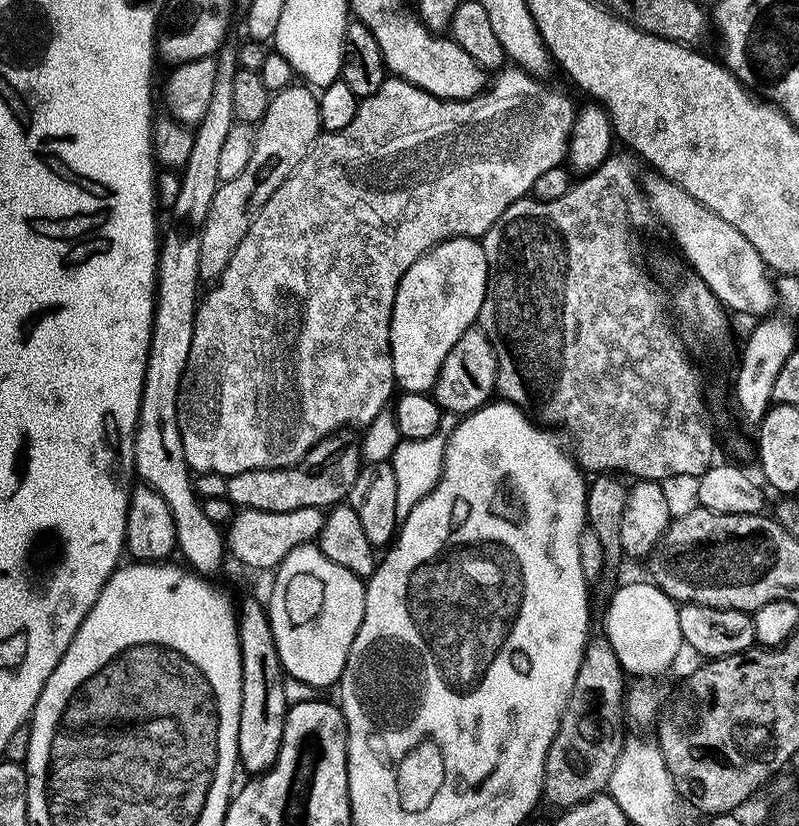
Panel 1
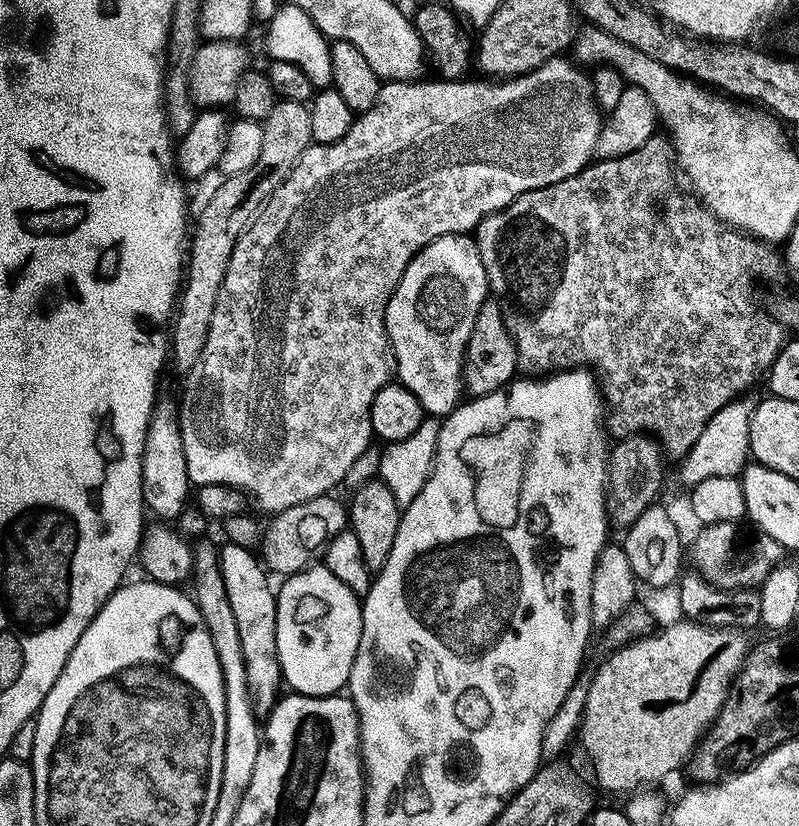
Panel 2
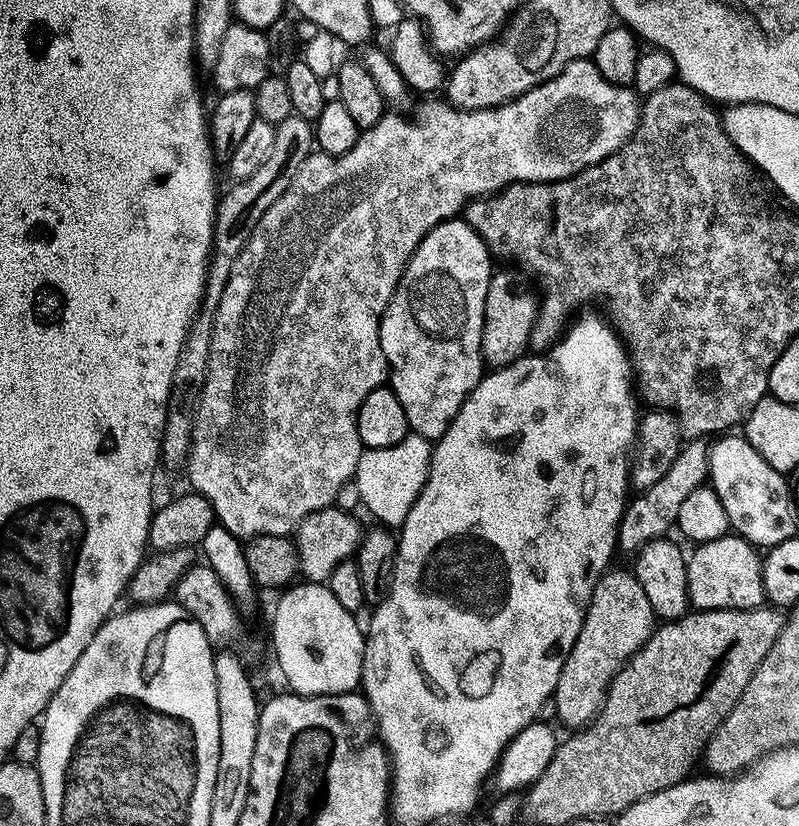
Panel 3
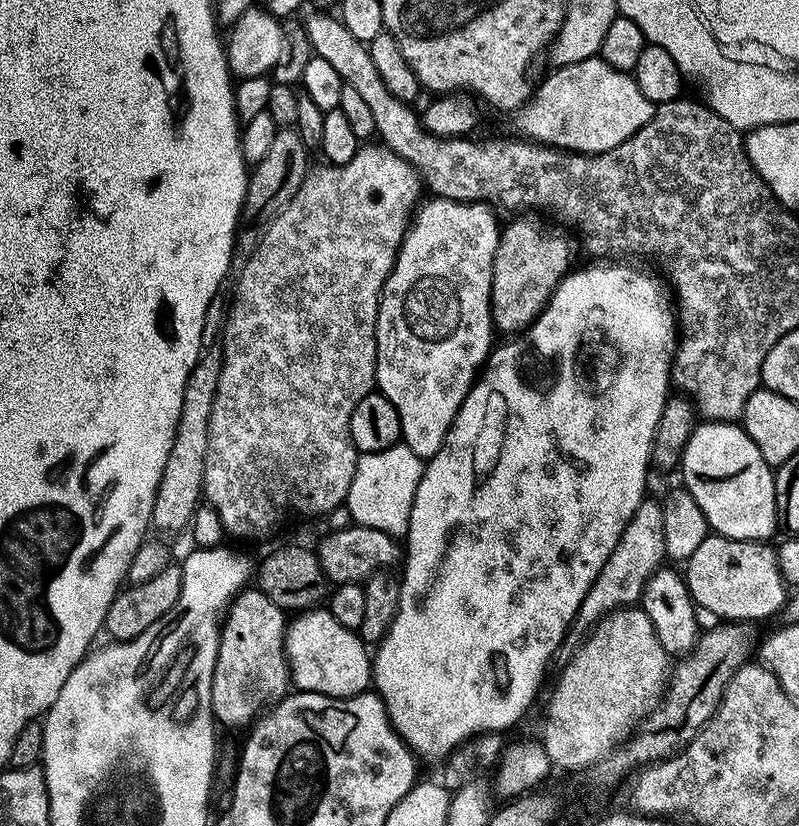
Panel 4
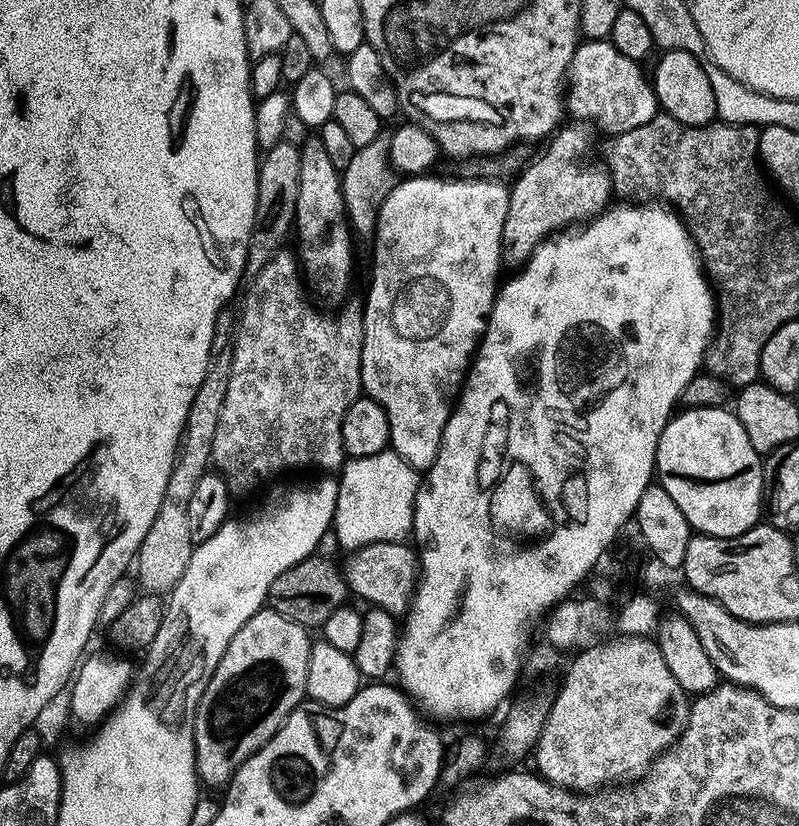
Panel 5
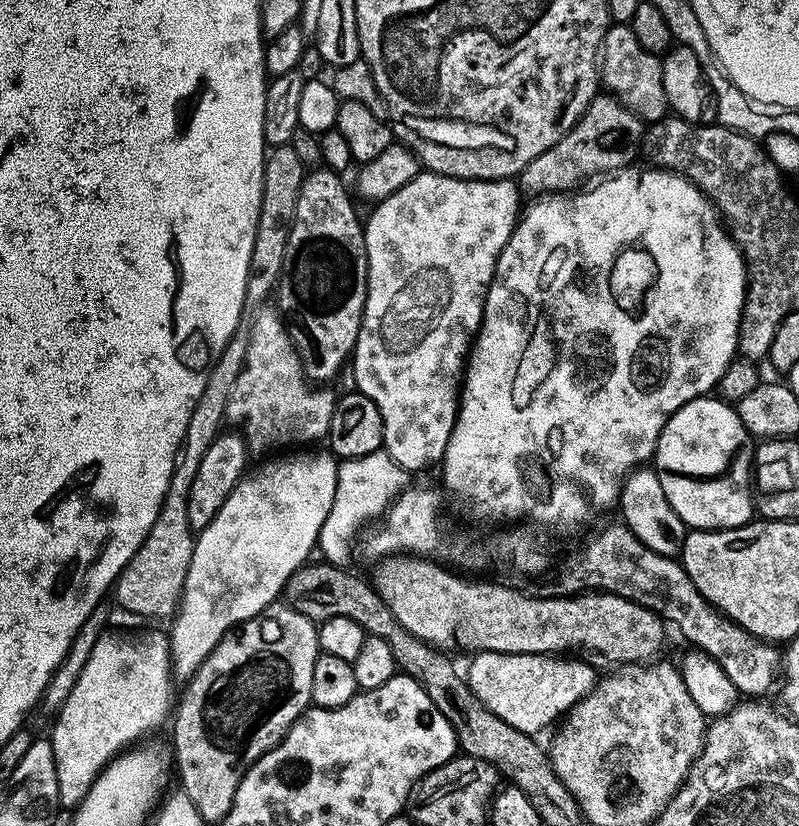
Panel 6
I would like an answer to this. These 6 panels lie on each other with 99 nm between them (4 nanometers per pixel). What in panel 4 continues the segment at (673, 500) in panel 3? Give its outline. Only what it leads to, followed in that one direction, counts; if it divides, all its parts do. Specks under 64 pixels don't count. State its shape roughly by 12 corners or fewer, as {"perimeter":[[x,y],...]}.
{"perimeter":[[645,498],[554,657],[568,663],[608,612],[635,605],[665,563],[664,509]]}

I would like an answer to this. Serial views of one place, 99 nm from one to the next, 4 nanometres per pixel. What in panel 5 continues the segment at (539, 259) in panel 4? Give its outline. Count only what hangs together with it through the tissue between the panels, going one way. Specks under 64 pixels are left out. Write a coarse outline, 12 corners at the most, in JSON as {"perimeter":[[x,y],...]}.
{"perimeter":[[580,122],[515,177],[505,265],[605,211],[611,175],[583,164]]}

